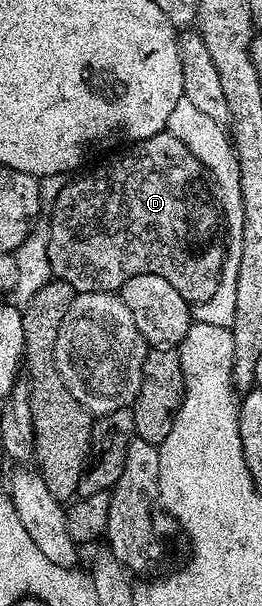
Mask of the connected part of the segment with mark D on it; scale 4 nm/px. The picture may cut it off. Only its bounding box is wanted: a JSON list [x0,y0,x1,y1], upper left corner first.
[46,130,224,303]

